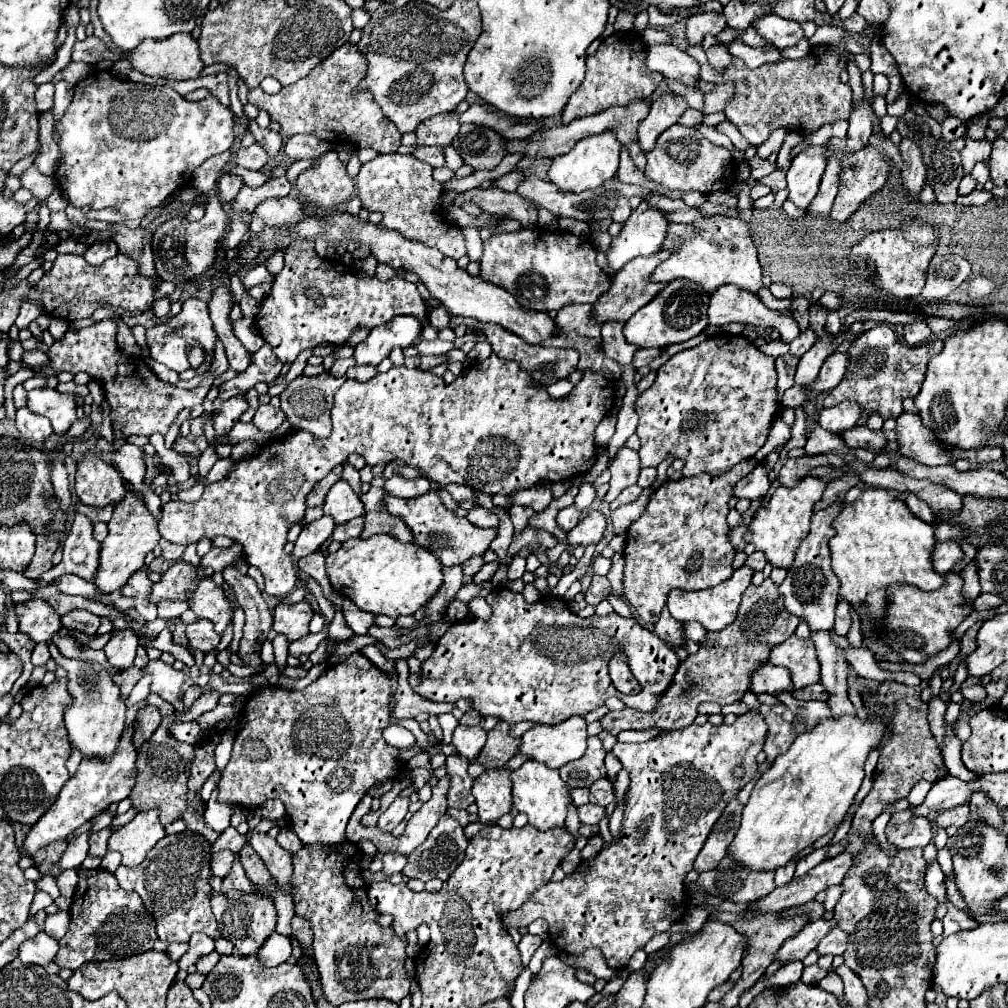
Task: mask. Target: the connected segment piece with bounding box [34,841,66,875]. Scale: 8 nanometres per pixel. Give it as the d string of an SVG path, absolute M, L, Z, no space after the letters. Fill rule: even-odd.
M56 841L56 843L50 843L48 847L44 847L44 851L38 851L34 855L34 861L40 863L40 871L52 871L52 875L58 875L60 869L56 867L62 851L66 849L66 841Z

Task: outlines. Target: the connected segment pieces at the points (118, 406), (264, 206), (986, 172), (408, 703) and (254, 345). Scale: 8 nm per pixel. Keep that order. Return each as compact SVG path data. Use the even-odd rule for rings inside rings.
M112 319L98 321L86 329L72 331L68 329L62 339L54 339L54 343L48 349L48 363L34 367L34 377L56 377L62 371L78 373L86 371L94 381L98 381L104 389L106 401L110 403L110 419L112 427L128 435L146 435L162 433L166 435L170 425L176 421L178 413L184 407L194 407L204 401L212 379L206 379L202 385L198 385L192 391L168 385L160 381L160 377L138 357L132 355L120 355L120 345L116 343L118 325Z
M292 197L266 199L264 203L260 203L260 207L256 207L254 213L260 215L266 225L296 225L306 219L302 215L302 203Z
M976 163L974 169L972 169L972 177L974 177L980 185L984 185L984 183L990 179L990 169L988 169L988 165L986 165L986 163Z
M399 659L395 661L397 671L398 688L394 693L394 711L392 715L396 719L408 719L408 717L418 717L420 713L430 713L430 715L440 715L440 713L450 713L454 709L454 703L434 703L428 699L422 699L418 693L409 685L409 668L407 661ZM396 699L400 699L400 707L396 707Z
M254 319L234 321L234 333L250 353L256 353L262 347L262 337L260 337L260 331L258 331Z

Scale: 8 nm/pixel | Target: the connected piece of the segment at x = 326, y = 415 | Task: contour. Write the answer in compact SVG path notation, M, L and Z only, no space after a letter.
M320 373L318 377L308 377L308 375L298 375L288 383L288 387L282 391L280 401L282 401L282 411L290 419L294 429L302 429L312 433L314 437L328 437L332 433L330 427L330 407L334 401L334 393L338 387L346 381L346 377L332 377L328 373Z

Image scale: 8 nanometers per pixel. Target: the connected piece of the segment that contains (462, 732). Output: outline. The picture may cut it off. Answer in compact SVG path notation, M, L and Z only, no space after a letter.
M458 725L454 729L454 737L452 737L452 745L456 747L456 751L464 757L468 757L470 761L480 753L480 749L486 743L486 731L476 727L466 727L466 725Z

